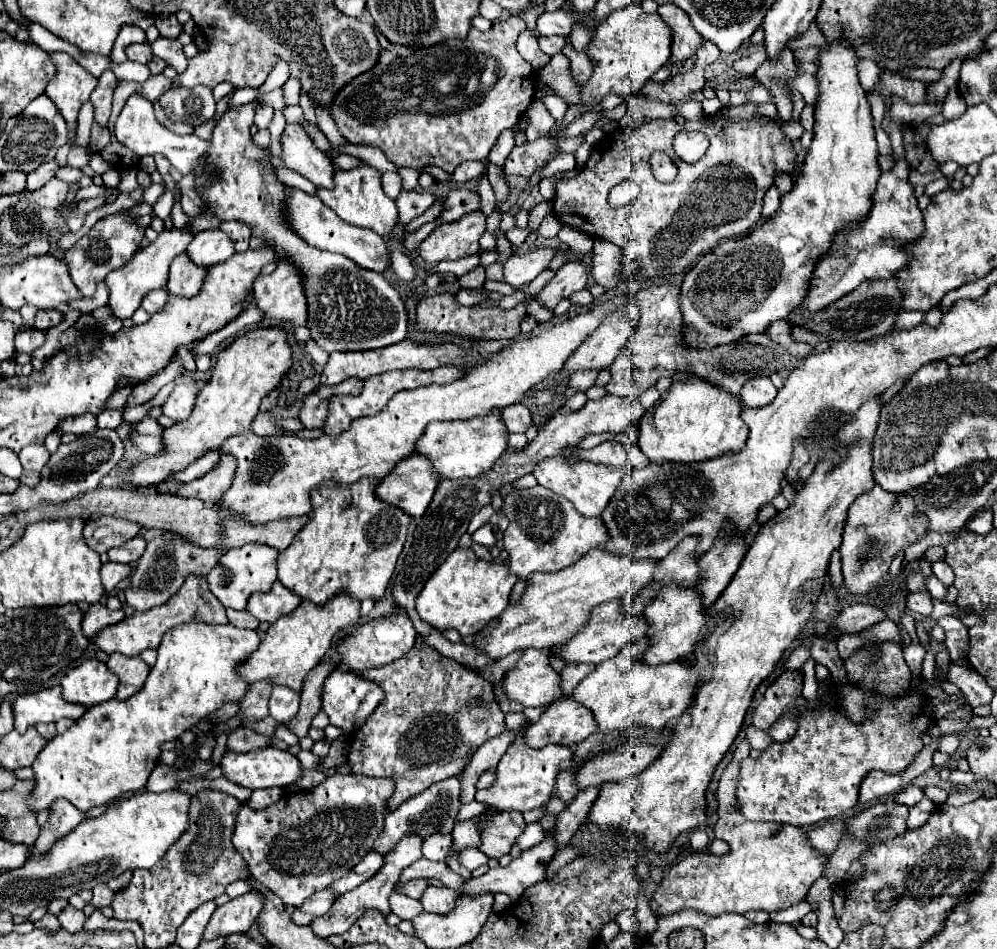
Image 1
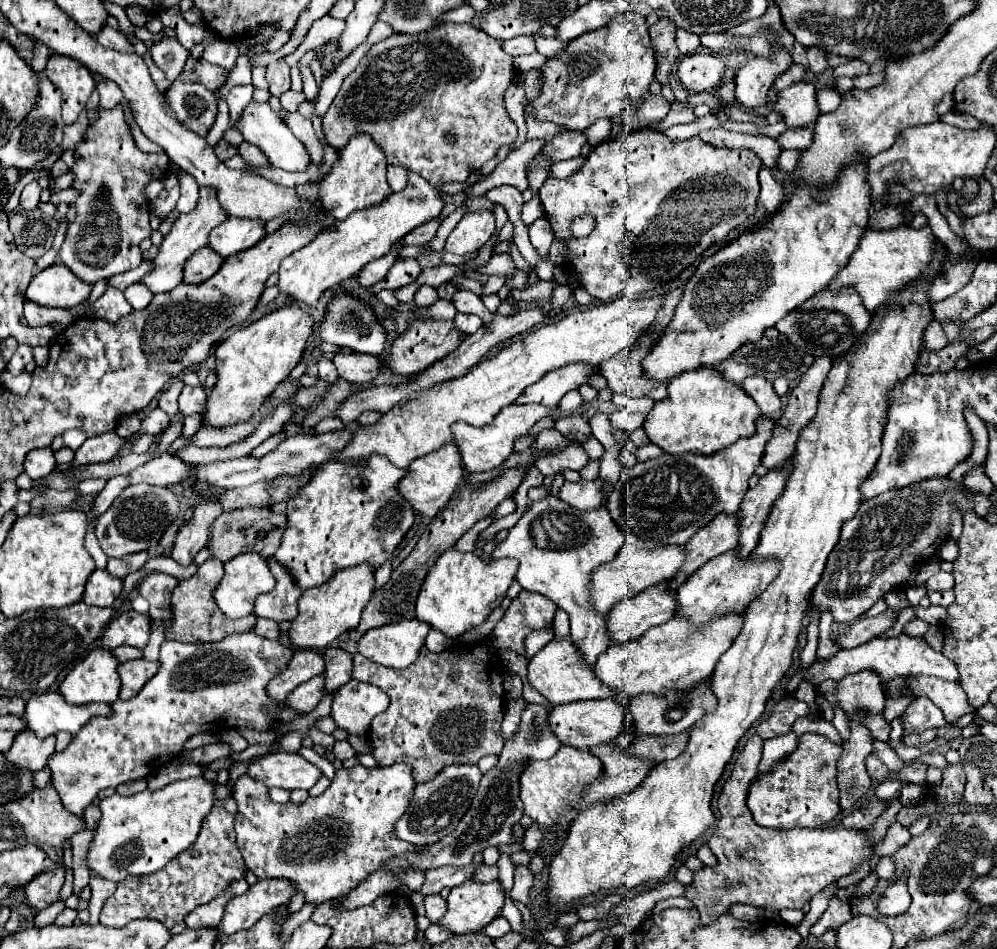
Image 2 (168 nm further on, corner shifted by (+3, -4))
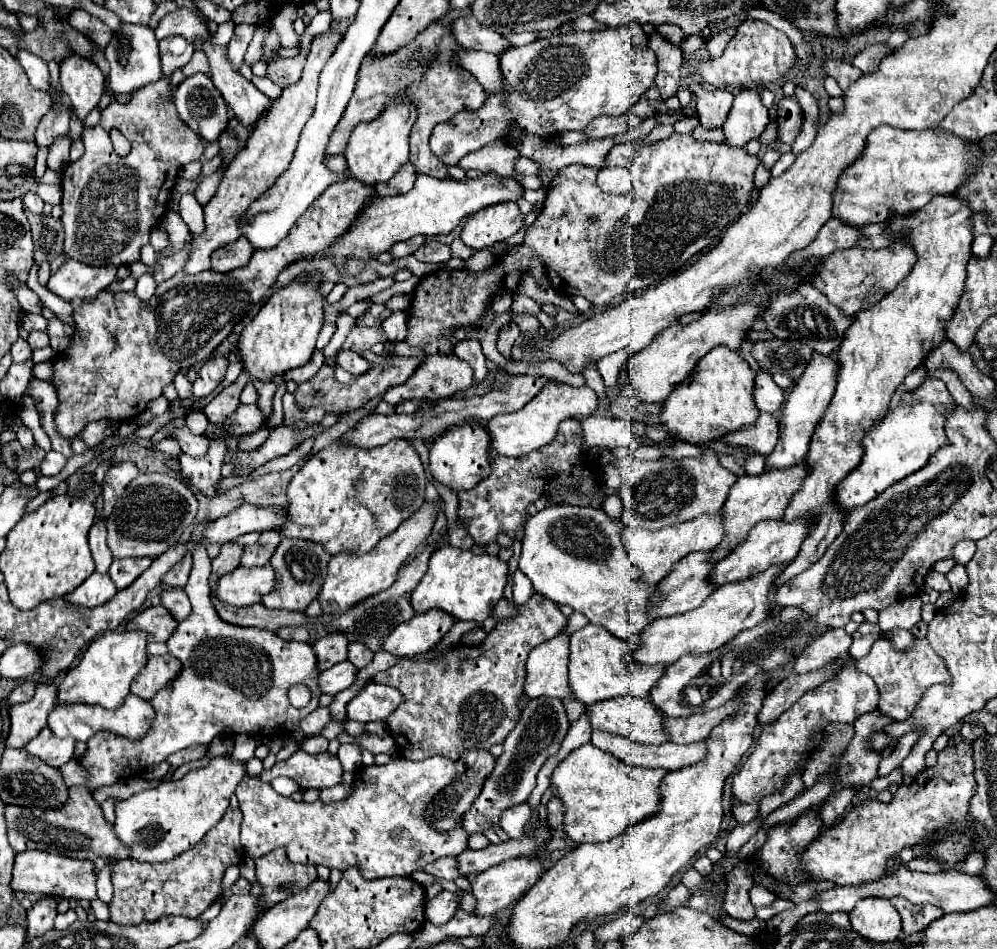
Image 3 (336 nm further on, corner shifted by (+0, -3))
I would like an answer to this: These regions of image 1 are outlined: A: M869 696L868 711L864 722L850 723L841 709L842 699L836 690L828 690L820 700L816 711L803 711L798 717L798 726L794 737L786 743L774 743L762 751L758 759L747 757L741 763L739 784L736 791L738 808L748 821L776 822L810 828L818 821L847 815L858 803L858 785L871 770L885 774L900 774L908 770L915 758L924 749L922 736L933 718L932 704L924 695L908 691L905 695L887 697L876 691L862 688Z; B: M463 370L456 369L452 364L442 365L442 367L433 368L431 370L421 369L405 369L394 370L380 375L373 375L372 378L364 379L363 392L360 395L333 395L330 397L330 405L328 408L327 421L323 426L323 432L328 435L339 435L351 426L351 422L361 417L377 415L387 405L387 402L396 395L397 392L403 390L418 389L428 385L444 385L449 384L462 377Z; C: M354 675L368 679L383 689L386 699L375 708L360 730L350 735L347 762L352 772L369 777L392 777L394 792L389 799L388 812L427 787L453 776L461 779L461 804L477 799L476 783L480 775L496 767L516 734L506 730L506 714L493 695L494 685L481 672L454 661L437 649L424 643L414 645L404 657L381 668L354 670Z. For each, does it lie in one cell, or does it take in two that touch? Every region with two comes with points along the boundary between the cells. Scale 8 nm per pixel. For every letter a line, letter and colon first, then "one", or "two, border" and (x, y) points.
A: one
B: one
C: two, border (506, 730), (486, 741), (472, 755), (471, 760), (460, 772), (460, 775)

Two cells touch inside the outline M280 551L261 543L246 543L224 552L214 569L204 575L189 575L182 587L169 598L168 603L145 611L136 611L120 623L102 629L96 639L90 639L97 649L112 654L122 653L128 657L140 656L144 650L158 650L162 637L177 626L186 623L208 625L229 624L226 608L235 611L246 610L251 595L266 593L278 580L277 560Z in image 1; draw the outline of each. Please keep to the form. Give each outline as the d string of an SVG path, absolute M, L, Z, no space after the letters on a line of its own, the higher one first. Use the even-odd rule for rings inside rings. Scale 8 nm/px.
M246 543L243 547L233 547L224 552L214 569L206 575L208 589L222 607L244 611L251 595L266 593L278 580L277 560L280 551L261 543Z
M189 575L179 591L169 598L168 603L145 611L136 611L120 623L102 629L96 635L96 639L90 639L90 644L108 654L119 652L128 657L140 656L144 650L158 650L163 635L174 627L184 626L186 623L229 624L225 612L226 608L222 607L222 603L209 591L206 576Z

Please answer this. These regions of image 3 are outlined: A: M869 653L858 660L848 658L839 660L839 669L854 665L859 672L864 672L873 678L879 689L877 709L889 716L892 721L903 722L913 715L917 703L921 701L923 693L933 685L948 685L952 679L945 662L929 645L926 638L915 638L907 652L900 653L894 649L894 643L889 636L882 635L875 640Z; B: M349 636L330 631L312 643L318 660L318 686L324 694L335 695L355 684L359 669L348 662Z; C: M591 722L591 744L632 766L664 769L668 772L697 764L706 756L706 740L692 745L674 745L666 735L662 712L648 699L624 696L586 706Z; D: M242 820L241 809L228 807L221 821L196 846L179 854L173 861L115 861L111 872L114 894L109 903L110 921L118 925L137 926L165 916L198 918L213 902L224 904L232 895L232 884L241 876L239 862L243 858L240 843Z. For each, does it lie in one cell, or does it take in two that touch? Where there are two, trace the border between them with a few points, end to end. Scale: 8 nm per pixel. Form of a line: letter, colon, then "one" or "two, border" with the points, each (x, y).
A: one
B: two, border (347, 660), (338, 661), (320, 672)
C: two, border (593, 729), (602, 729), (610, 733), (626, 736), (637, 743), (659, 744), (669, 742)
D: two, border (238, 865), (232, 865), (224, 873), (221, 881), (221, 891), (217, 900)

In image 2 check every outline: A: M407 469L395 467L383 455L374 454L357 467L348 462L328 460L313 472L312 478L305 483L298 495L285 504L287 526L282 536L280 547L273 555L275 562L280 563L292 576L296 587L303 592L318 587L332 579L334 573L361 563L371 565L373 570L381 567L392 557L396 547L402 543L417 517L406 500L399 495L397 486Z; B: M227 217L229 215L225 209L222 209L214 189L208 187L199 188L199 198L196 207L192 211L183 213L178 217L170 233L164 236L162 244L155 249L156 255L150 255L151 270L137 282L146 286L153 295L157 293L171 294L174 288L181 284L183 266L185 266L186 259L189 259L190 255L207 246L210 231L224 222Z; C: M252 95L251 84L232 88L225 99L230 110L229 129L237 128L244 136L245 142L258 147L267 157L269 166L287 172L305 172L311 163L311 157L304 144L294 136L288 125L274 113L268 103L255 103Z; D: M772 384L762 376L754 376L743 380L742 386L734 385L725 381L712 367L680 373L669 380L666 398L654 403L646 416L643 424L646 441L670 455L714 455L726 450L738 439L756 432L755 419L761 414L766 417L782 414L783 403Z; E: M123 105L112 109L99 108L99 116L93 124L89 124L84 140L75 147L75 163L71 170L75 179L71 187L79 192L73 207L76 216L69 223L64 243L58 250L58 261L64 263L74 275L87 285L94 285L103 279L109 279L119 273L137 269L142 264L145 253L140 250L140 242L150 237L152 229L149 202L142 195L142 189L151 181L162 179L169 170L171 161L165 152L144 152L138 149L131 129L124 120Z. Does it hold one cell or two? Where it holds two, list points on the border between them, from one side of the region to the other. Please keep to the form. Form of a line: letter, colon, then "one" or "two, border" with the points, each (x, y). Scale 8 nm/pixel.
A: one
B: one
C: two, border (251, 99), (242, 111), (237, 127)
D: two, border (742, 386), (753, 400), (761, 413)
E: one

